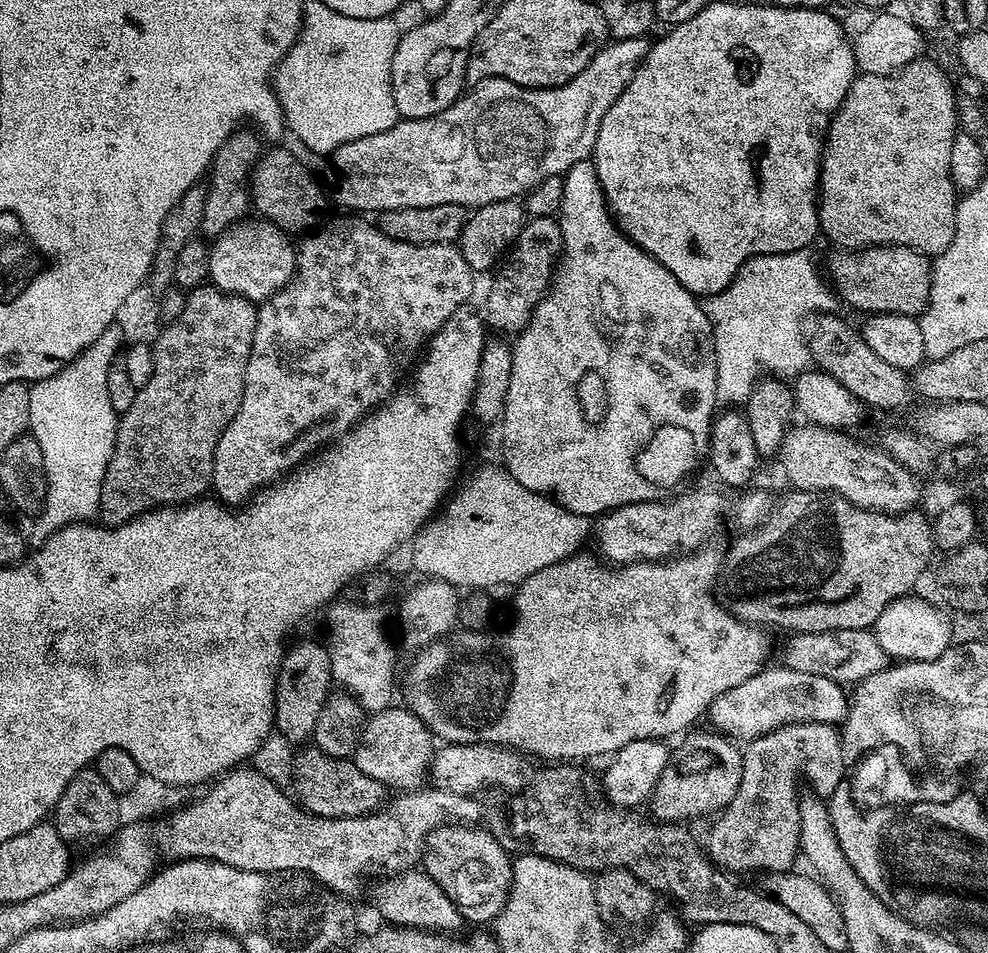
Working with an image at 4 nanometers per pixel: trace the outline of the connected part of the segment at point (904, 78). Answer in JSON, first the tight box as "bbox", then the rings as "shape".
{"bbox":[820,58,958,258],"shape":[[[927,58],[911,61],[887,76],[860,74],[846,98],[839,101],[828,125],[820,162],[820,232],[840,250],[874,244],[901,244],[935,258],[950,246],[956,229],[958,189],[951,180],[950,148],[956,132],[957,89],[953,81]]]}

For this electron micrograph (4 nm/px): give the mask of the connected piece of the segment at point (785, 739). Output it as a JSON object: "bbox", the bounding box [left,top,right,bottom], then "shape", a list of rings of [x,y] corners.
{"bbox":[706,723,846,874],"shape":[[[793,723],[782,725],[780,728],[766,733],[764,736],[747,741],[746,747],[743,749],[743,754],[742,782],[738,782],[738,790],[734,794],[731,804],[723,809],[723,811],[711,821],[713,824],[712,829],[708,832],[708,848],[706,844],[706,855],[717,868],[729,874],[737,874],[736,872],[756,872],[759,868],[765,868],[763,871],[768,874],[774,872],[787,872],[795,865],[792,863],[795,862],[796,856],[798,860],[798,853],[800,852],[800,800],[798,799],[798,795],[796,796],[796,791],[800,788],[800,775],[804,775],[805,778],[812,783],[811,791],[815,793],[815,795],[821,798],[827,798],[834,794],[836,787],[845,779],[844,760],[846,760],[846,753],[841,745],[841,729],[830,724]]]}

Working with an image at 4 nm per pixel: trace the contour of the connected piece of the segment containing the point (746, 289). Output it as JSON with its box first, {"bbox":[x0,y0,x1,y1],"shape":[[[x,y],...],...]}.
{"bbox":[704,250,838,405],"shape":[[[801,250],[753,256],[741,265],[735,278],[724,290],[717,296],[707,297],[704,313],[712,323],[712,341],[716,355],[716,398],[721,405],[743,401],[761,373],[771,374],[788,382],[800,373],[809,371],[810,349],[806,339],[806,328],[804,332],[804,319],[811,312],[831,313],[835,309],[832,307],[838,304],[829,281],[816,273],[816,264],[812,261],[810,253],[811,251]]]}

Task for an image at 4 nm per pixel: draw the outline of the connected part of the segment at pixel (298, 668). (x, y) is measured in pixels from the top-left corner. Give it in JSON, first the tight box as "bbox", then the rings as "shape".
{"bbox":[275,640,333,742],"shape":[[[300,640],[283,653],[276,677],[275,731],[289,742],[308,740],[322,714],[322,706],[333,691],[332,663],[327,647],[316,640]]]}

